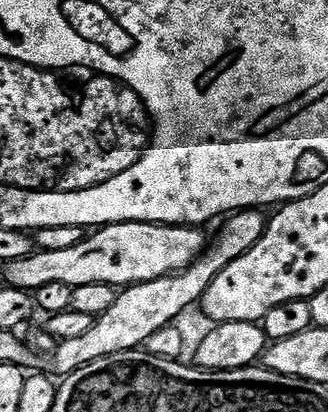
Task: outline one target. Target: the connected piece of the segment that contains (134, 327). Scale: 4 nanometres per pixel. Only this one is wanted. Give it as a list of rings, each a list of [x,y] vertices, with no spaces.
[[[245,209],[229,214],[219,224],[221,227],[216,240],[213,243],[211,240],[204,254],[199,255],[184,271],[123,288],[117,294],[114,305],[110,305],[106,313],[93,318],[87,333],[61,339],[55,344],[56,352],[53,353],[47,370],[53,376],[63,377],[90,365],[90,361],[102,361],[102,357],[110,357],[114,353],[143,348],[148,339],[154,337],[154,333],[158,333],[163,327],[173,326],[183,311],[190,310],[195,303],[197,306],[203,300],[210,281],[214,281],[214,277],[218,277],[218,273],[226,269],[226,265],[238,261],[238,257],[254,249],[256,242],[264,236],[266,226],[264,214],[265,212],[260,209]]]

